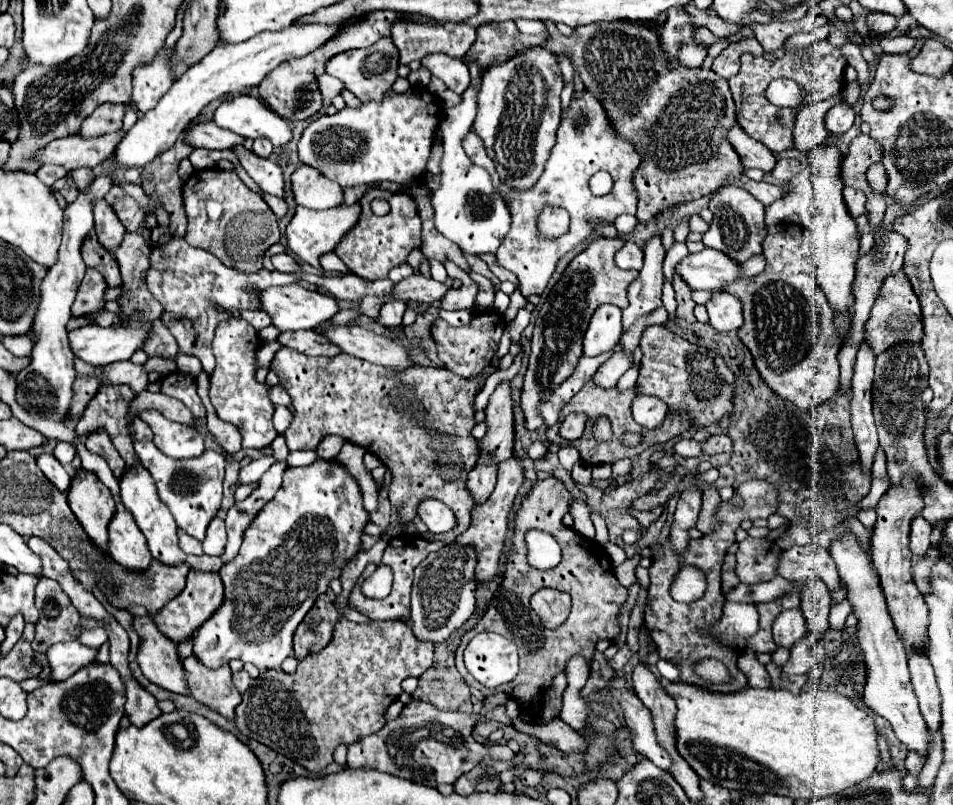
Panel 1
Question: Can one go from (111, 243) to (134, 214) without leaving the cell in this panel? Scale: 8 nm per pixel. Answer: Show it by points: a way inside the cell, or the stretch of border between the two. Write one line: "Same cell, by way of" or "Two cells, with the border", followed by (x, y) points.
Two cells, with the border (105, 198), (106, 201), (108, 201), (109, 206), (112, 206), (114, 213), (116, 213), (117, 218), (120, 219), (120, 223), (122, 223), (127, 232)

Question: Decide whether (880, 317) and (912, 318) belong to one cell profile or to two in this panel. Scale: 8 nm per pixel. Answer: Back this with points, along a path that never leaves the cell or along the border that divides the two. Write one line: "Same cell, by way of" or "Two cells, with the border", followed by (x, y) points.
Same cell, by way of (888, 309)

